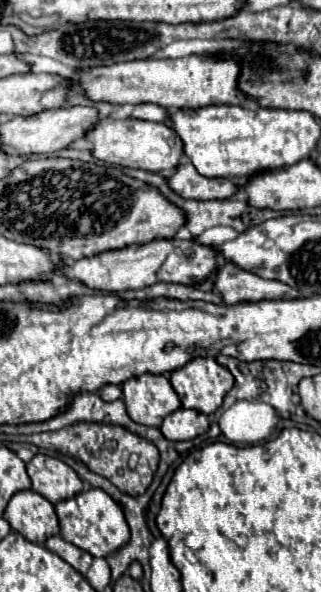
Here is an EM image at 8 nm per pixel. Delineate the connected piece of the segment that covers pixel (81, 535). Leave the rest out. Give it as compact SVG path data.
M88 489L72 499L64 499L54 505L56 515L60 519L60 535L68 543L80 547L82 551L88 551L92 557L108 557L116 549L124 547L130 537L128 523L124 519L124 513L120 505L102 489Z

